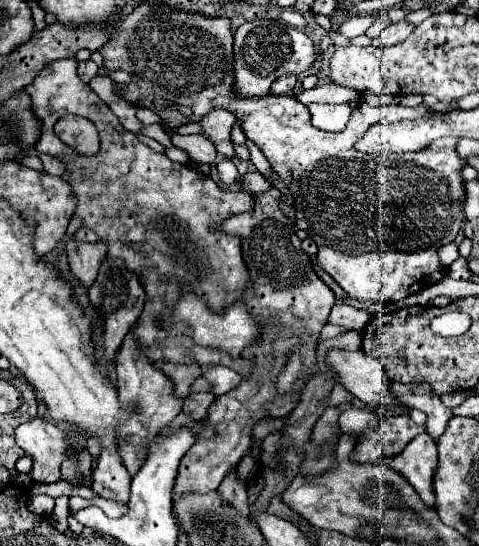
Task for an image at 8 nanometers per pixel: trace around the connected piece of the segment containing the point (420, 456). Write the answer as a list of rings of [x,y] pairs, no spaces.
[[[428,433],[414,437],[398,457],[384,459],[384,463],[398,469],[414,485],[426,505],[434,505],[432,481],[438,467],[438,449]]]

